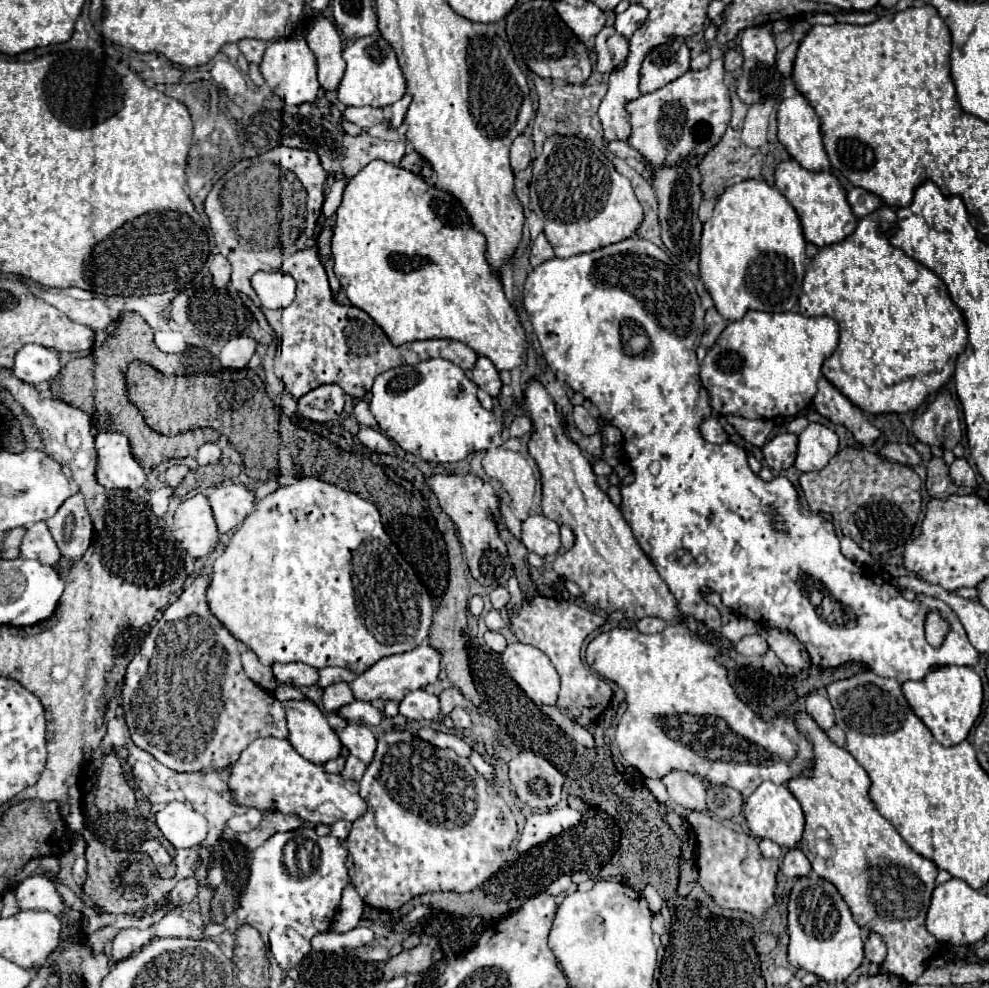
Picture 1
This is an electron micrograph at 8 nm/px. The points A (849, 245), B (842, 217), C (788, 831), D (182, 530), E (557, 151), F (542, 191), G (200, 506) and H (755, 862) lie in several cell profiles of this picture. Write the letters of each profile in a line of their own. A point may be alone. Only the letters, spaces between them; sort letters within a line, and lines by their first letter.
A
B
C
D G
E F
H

